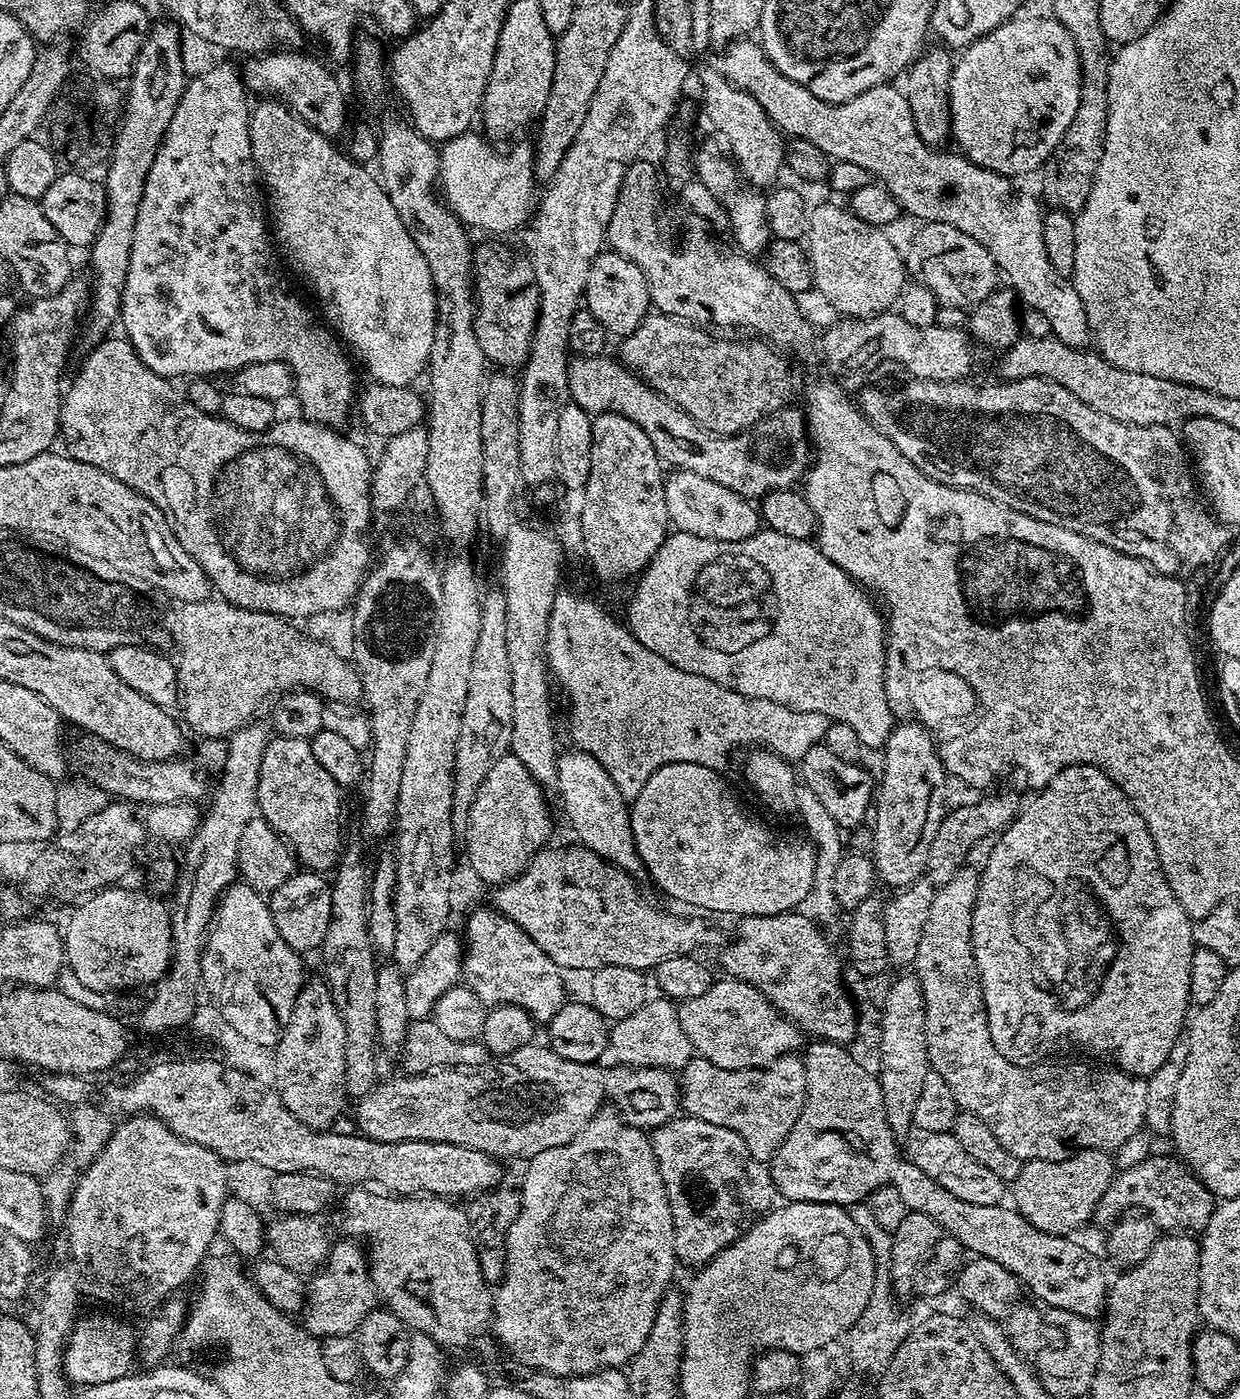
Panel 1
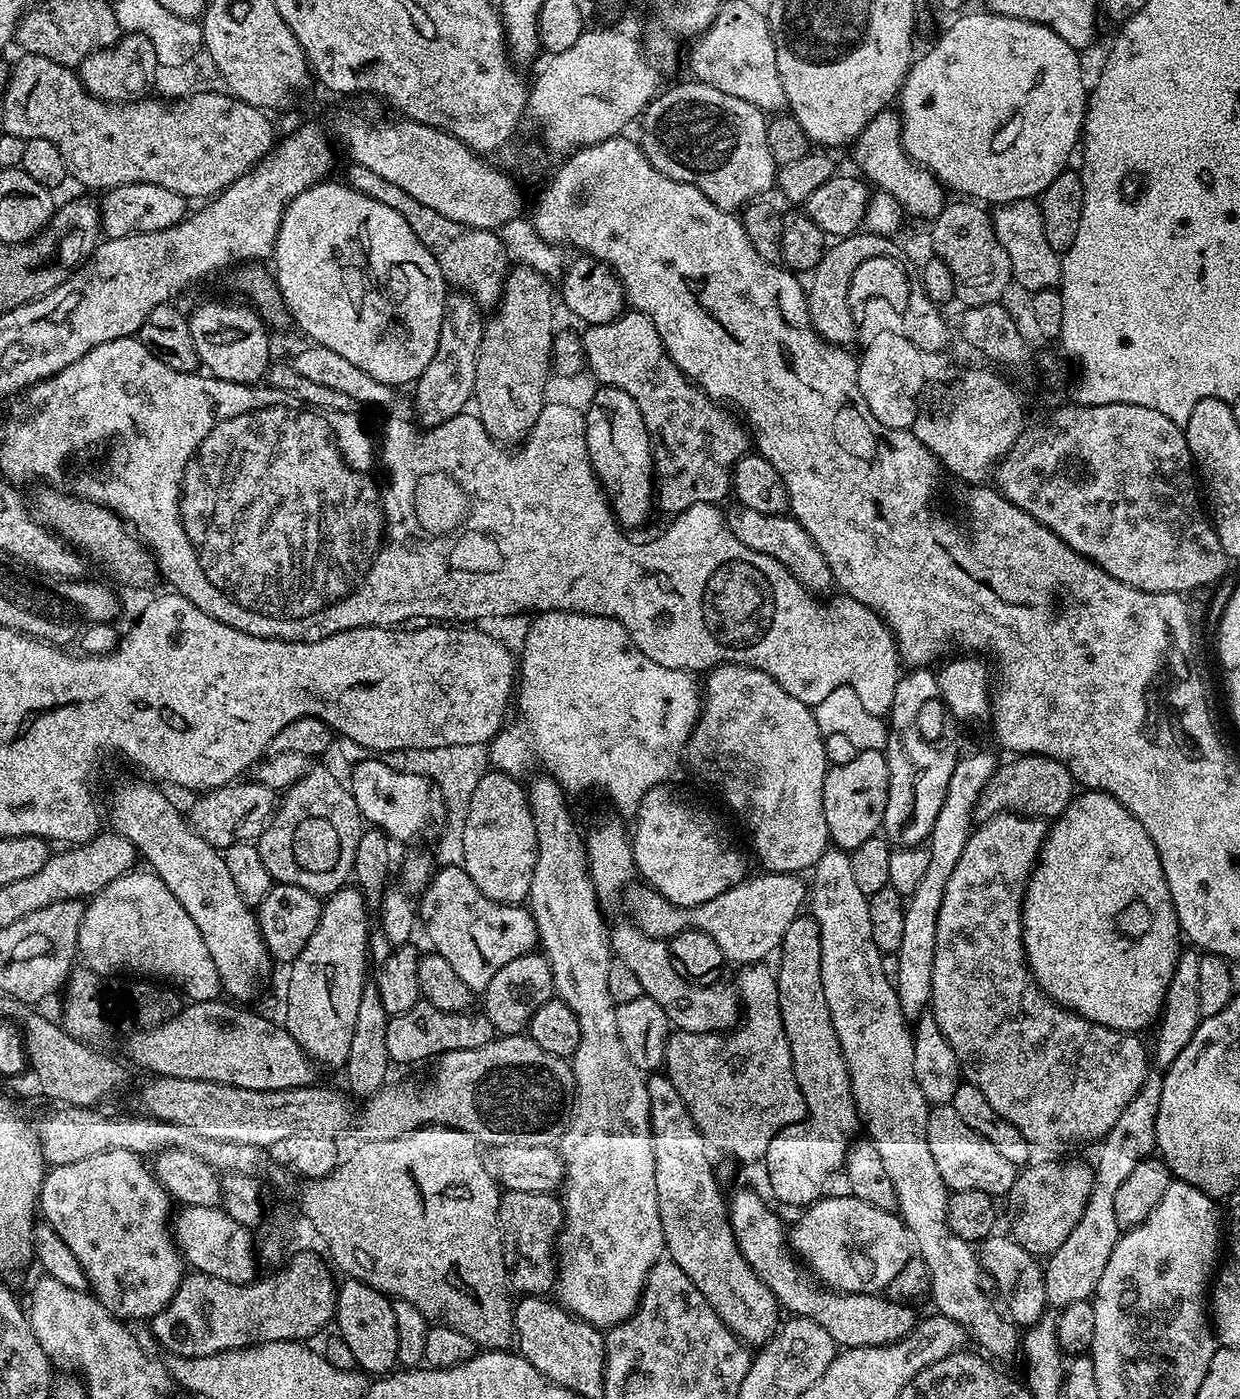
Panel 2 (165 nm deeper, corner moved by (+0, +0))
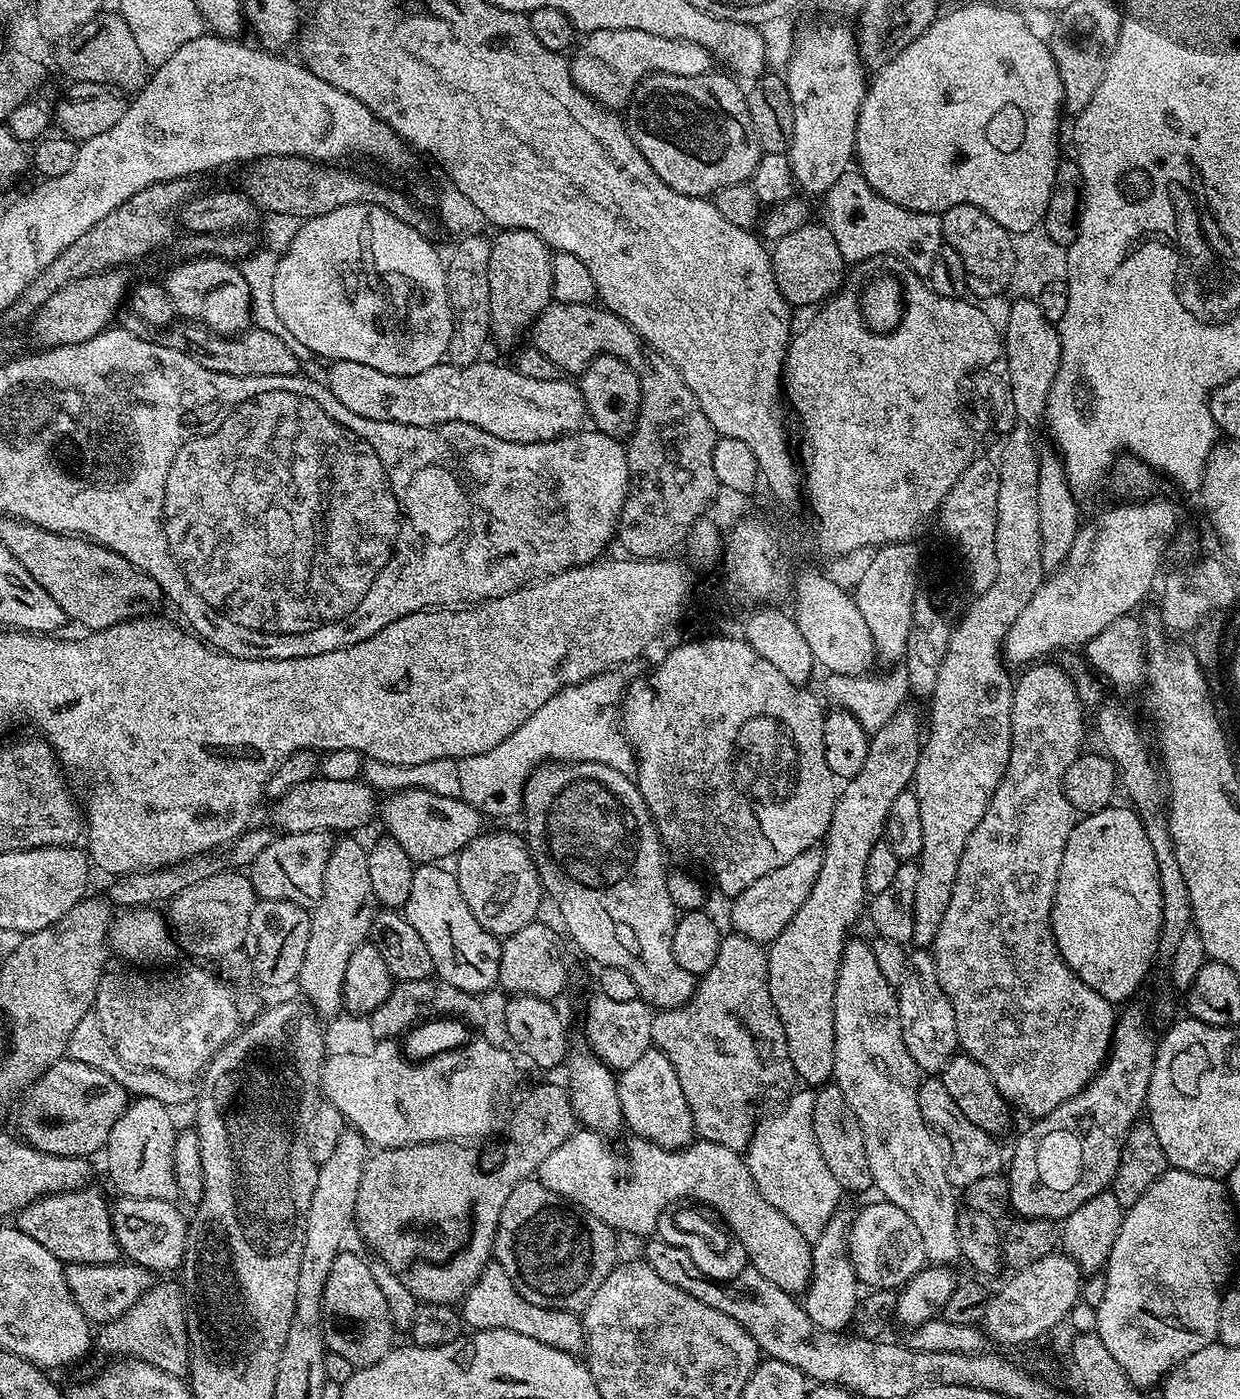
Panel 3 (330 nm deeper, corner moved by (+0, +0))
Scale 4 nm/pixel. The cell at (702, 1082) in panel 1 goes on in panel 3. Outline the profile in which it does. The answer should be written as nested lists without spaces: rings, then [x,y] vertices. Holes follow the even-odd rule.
[[[739,934],[731,935],[725,935],[721,939],[720,945],[718,946],[718,958],[714,958],[714,966],[710,966],[710,970],[706,970],[706,974],[699,977],[696,985],[696,993],[688,1000],[688,1003],[682,1005],[681,1008],[666,1008],[657,1011],[653,1015],[652,1042],[659,1052],[666,1054],[666,1058],[670,1058],[670,1066],[674,1066],[674,1074],[678,1074],[678,1083],[682,1085],[682,1094],[686,1094],[686,1102],[690,1105],[690,1114],[694,1118],[696,1136],[701,1140],[718,1142],[718,1146],[726,1146],[730,1150],[743,1153],[752,1140],[752,1129],[758,1123],[758,1112],[752,1109],[752,1104],[758,1103],[759,1100],[764,1104],[770,1103],[771,1100],[776,1100],[775,1102],[787,1100],[793,1092],[797,1091],[798,1077],[794,1066],[790,1062],[790,1054],[786,1046],[786,1034],[784,1033],[782,1022],[778,1018],[778,1010],[770,998],[767,951],[750,938]]]

